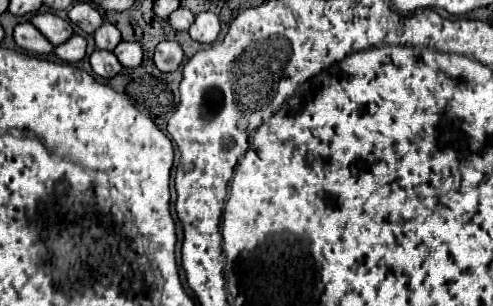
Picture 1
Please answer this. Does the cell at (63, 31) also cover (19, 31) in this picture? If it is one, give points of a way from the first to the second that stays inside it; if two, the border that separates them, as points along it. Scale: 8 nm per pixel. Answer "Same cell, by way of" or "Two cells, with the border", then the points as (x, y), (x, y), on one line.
Two cells, with the border (31, 22), (55, 47)

